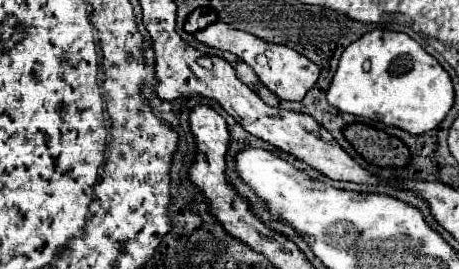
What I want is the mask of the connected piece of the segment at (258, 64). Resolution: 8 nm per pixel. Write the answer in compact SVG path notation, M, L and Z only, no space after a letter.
M217 21L217 23L201 29L195 37L201 43L205 43L205 45L211 45L211 47L235 53L239 59L243 59L247 65L253 67L253 71L257 73L257 77L261 79L261 83L267 89L271 89L275 95L279 95L279 99L301 101L305 97L305 93L319 79L319 67L315 63L311 63L309 59L305 59L305 55L299 55L297 51L293 51L293 49L289 49L285 45L269 43L269 41L263 41L263 39L251 35L251 33L233 29L231 25L225 25L223 21Z

